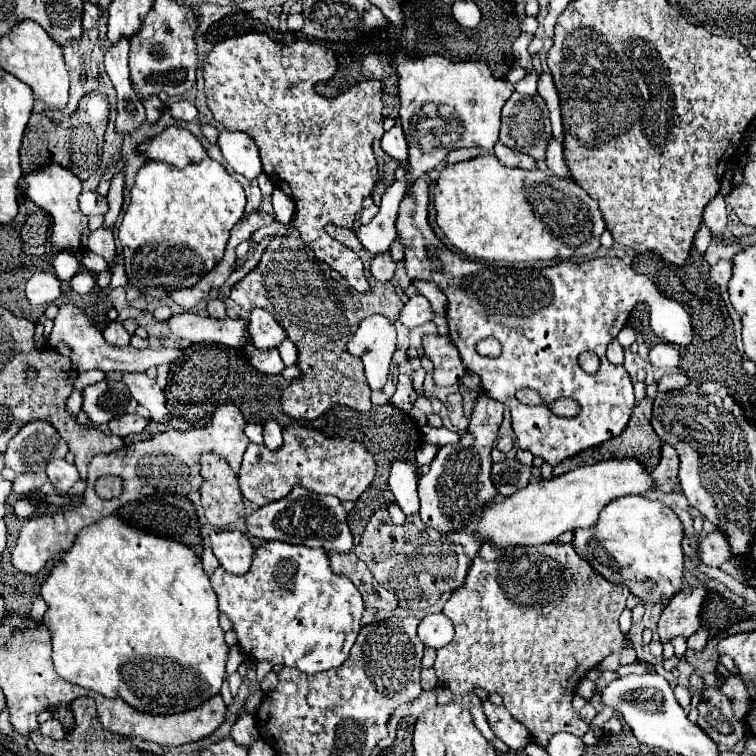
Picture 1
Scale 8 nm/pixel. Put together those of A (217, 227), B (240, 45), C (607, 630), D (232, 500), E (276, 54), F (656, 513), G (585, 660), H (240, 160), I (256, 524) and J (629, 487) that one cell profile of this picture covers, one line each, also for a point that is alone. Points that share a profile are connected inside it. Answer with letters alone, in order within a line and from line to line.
A
B E
C G
D
F
H
I
J

